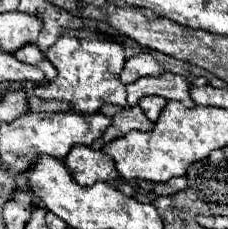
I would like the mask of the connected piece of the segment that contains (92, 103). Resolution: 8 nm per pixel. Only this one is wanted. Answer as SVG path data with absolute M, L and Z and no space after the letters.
M92 30L66 32L60 36L60 40L56 40L56 44L48 48L46 58L58 70L58 76L46 86L36 86L32 90L34 96L42 100L66 100L78 114L94 114L100 110L102 104L116 104L128 108L126 88L118 78L126 62L124 48L120 42L112 38L102 38Z

